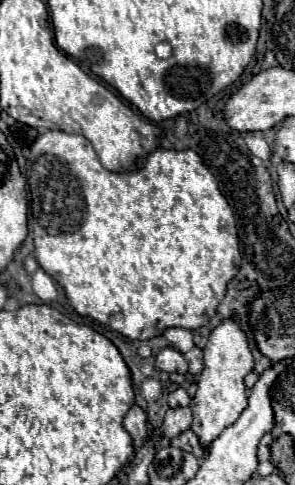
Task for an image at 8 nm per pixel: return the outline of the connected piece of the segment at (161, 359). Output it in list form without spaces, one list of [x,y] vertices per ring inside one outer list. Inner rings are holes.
[[[165,347],[155,355],[155,367],[167,373],[187,373],[187,361],[181,351]]]

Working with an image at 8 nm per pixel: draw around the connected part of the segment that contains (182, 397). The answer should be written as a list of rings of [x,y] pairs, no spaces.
[[[177,387],[173,393],[169,393],[167,403],[169,403],[169,407],[187,407],[191,403],[191,397],[187,395],[187,391],[183,387]]]

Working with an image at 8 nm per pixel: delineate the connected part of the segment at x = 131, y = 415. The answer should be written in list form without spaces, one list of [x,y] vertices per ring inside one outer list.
[[[133,405],[129,409],[129,413],[125,415],[125,429],[129,431],[129,435],[133,437],[135,449],[139,449],[141,445],[145,445],[145,441],[149,439],[149,427],[147,427],[147,415],[139,405]]]

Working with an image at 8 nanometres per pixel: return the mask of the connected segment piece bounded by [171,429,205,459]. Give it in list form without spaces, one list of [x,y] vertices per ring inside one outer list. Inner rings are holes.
[[[189,429],[185,433],[181,433],[177,439],[171,441],[173,447],[177,449],[183,449],[183,451],[189,451],[193,453],[197,459],[203,459],[205,457],[205,449],[201,449],[201,443],[199,443],[199,437]]]

